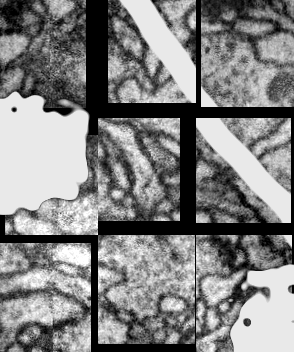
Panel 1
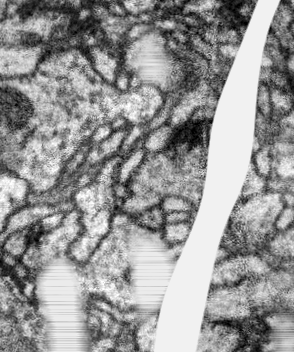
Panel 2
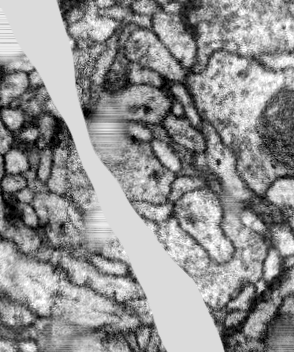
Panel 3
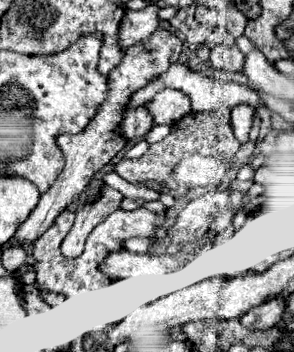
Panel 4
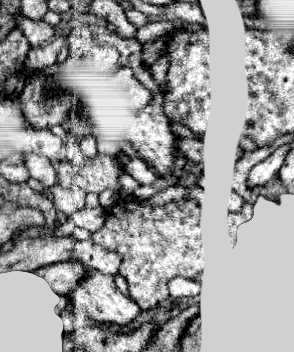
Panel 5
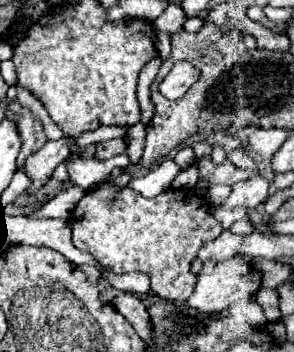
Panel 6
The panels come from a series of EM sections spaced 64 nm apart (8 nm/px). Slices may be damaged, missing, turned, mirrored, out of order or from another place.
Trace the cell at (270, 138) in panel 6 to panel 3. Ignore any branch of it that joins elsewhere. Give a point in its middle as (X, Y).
(16, 162)

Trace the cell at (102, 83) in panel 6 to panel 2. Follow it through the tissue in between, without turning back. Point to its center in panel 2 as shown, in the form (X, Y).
(42, 122)

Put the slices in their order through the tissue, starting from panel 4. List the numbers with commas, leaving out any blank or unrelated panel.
4, 3, 2, 1, 5, 6

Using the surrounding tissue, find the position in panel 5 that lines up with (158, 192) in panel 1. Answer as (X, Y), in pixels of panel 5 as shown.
(189, 180)

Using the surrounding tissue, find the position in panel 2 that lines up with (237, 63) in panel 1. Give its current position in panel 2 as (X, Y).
(54, 75)

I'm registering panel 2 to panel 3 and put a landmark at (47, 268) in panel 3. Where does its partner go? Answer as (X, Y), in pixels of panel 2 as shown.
(260, 270)

